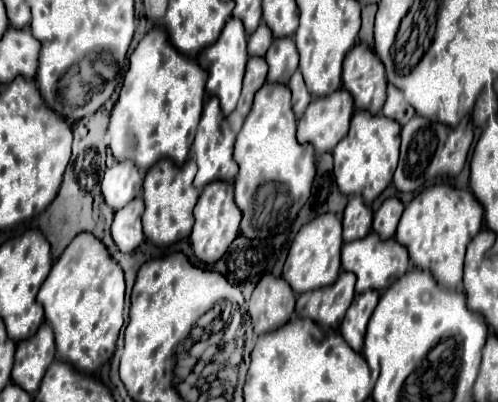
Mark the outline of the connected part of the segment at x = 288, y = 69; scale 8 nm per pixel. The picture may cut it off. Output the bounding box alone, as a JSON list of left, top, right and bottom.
[267,39,299,85]

